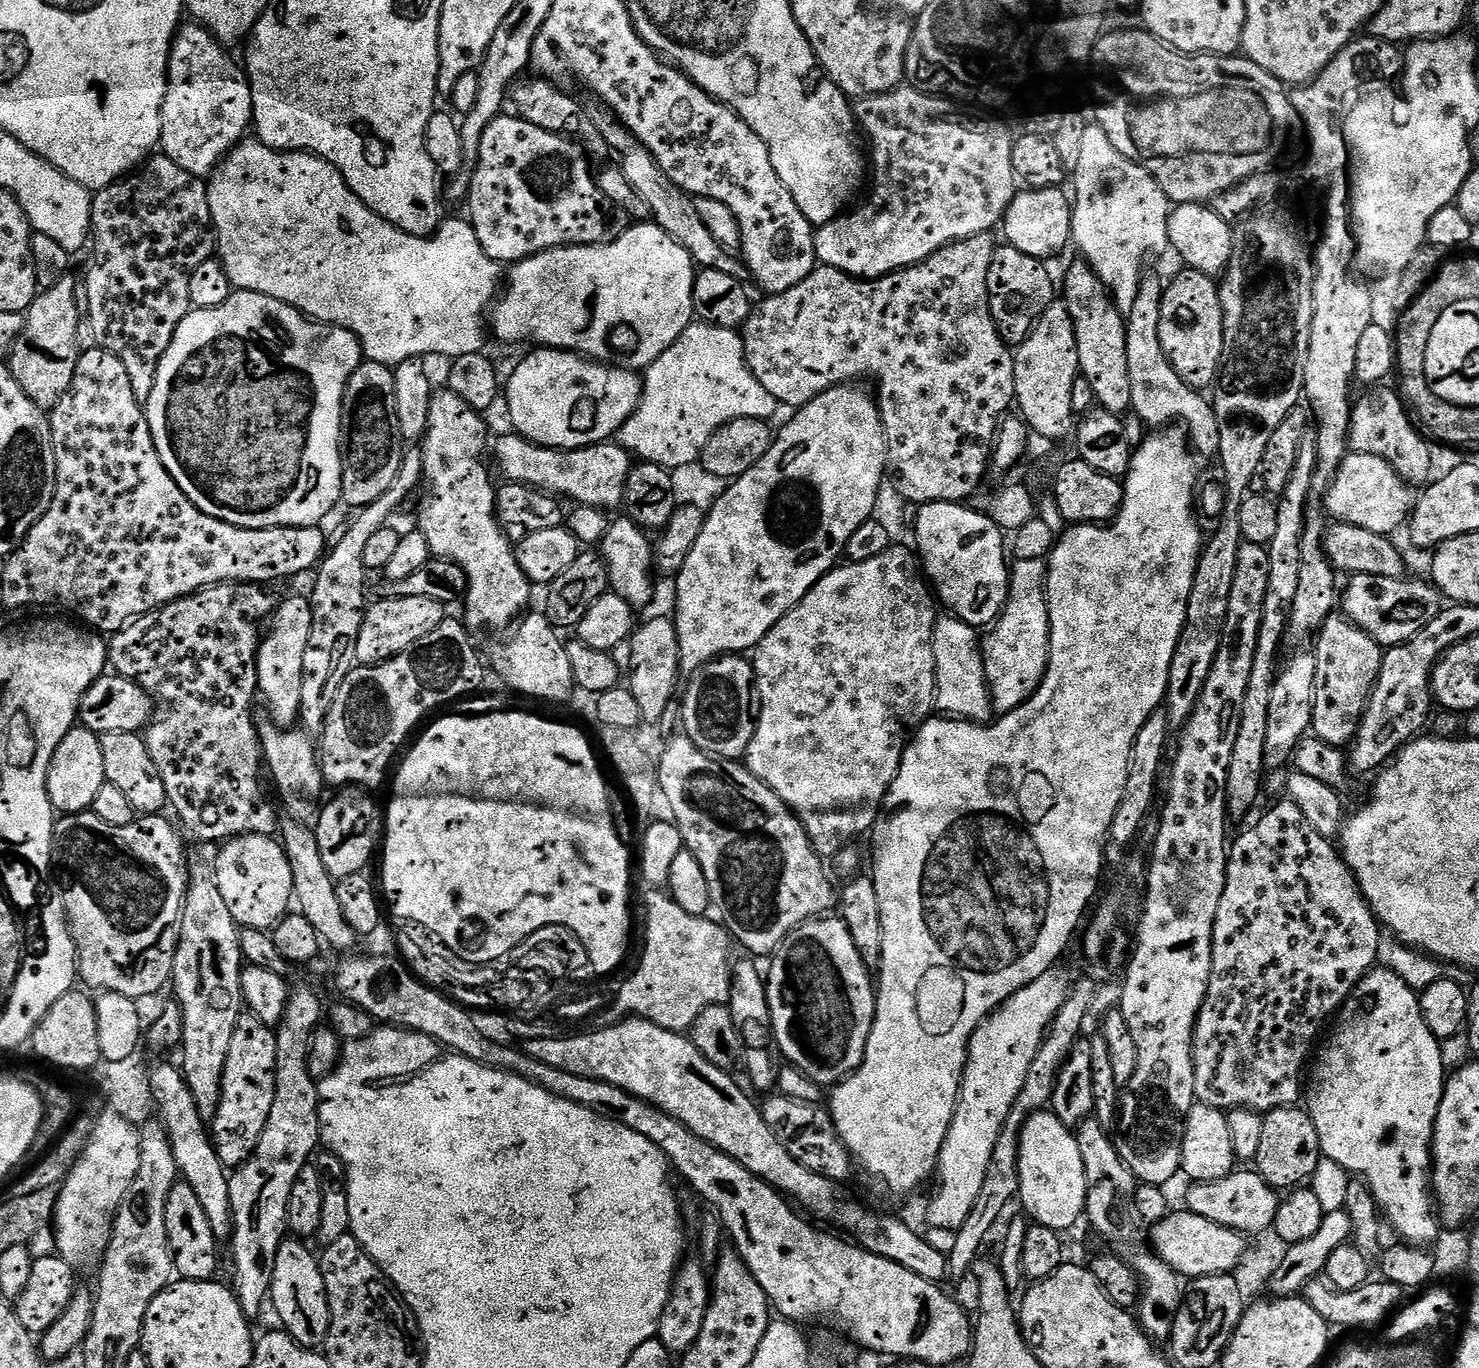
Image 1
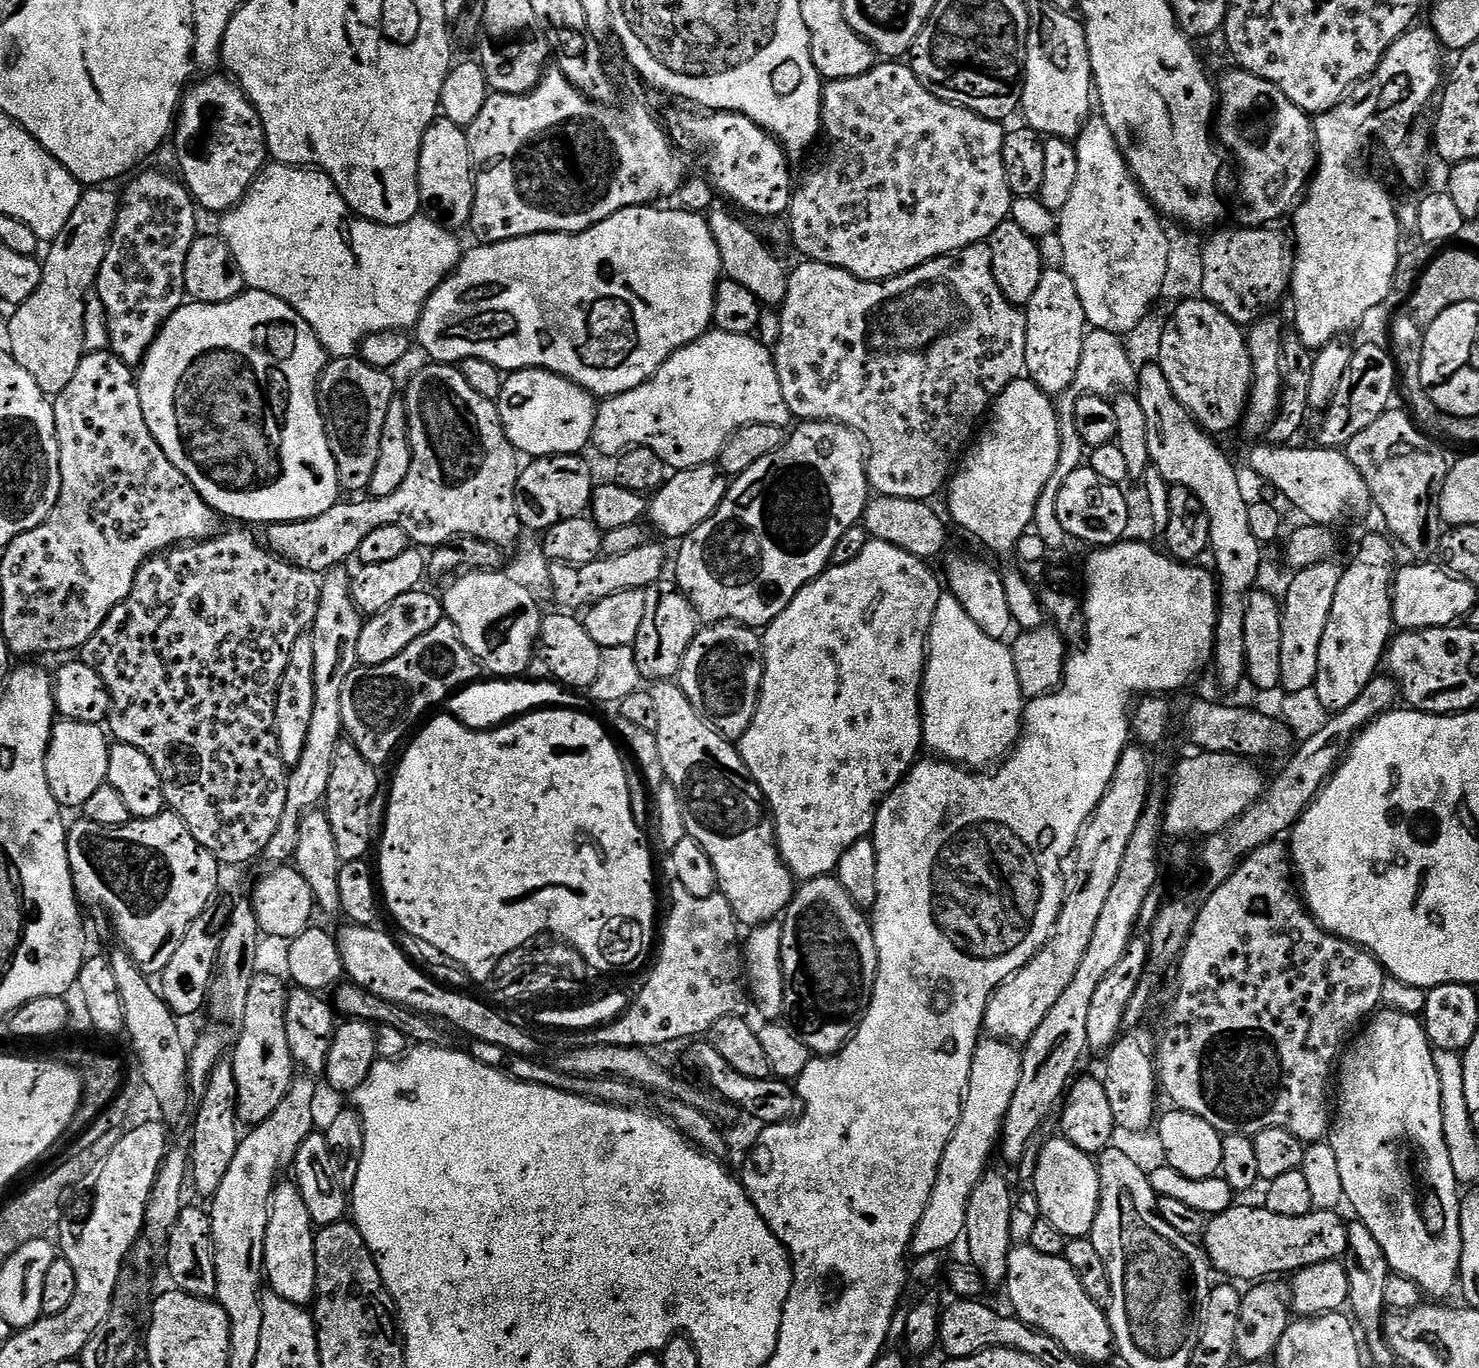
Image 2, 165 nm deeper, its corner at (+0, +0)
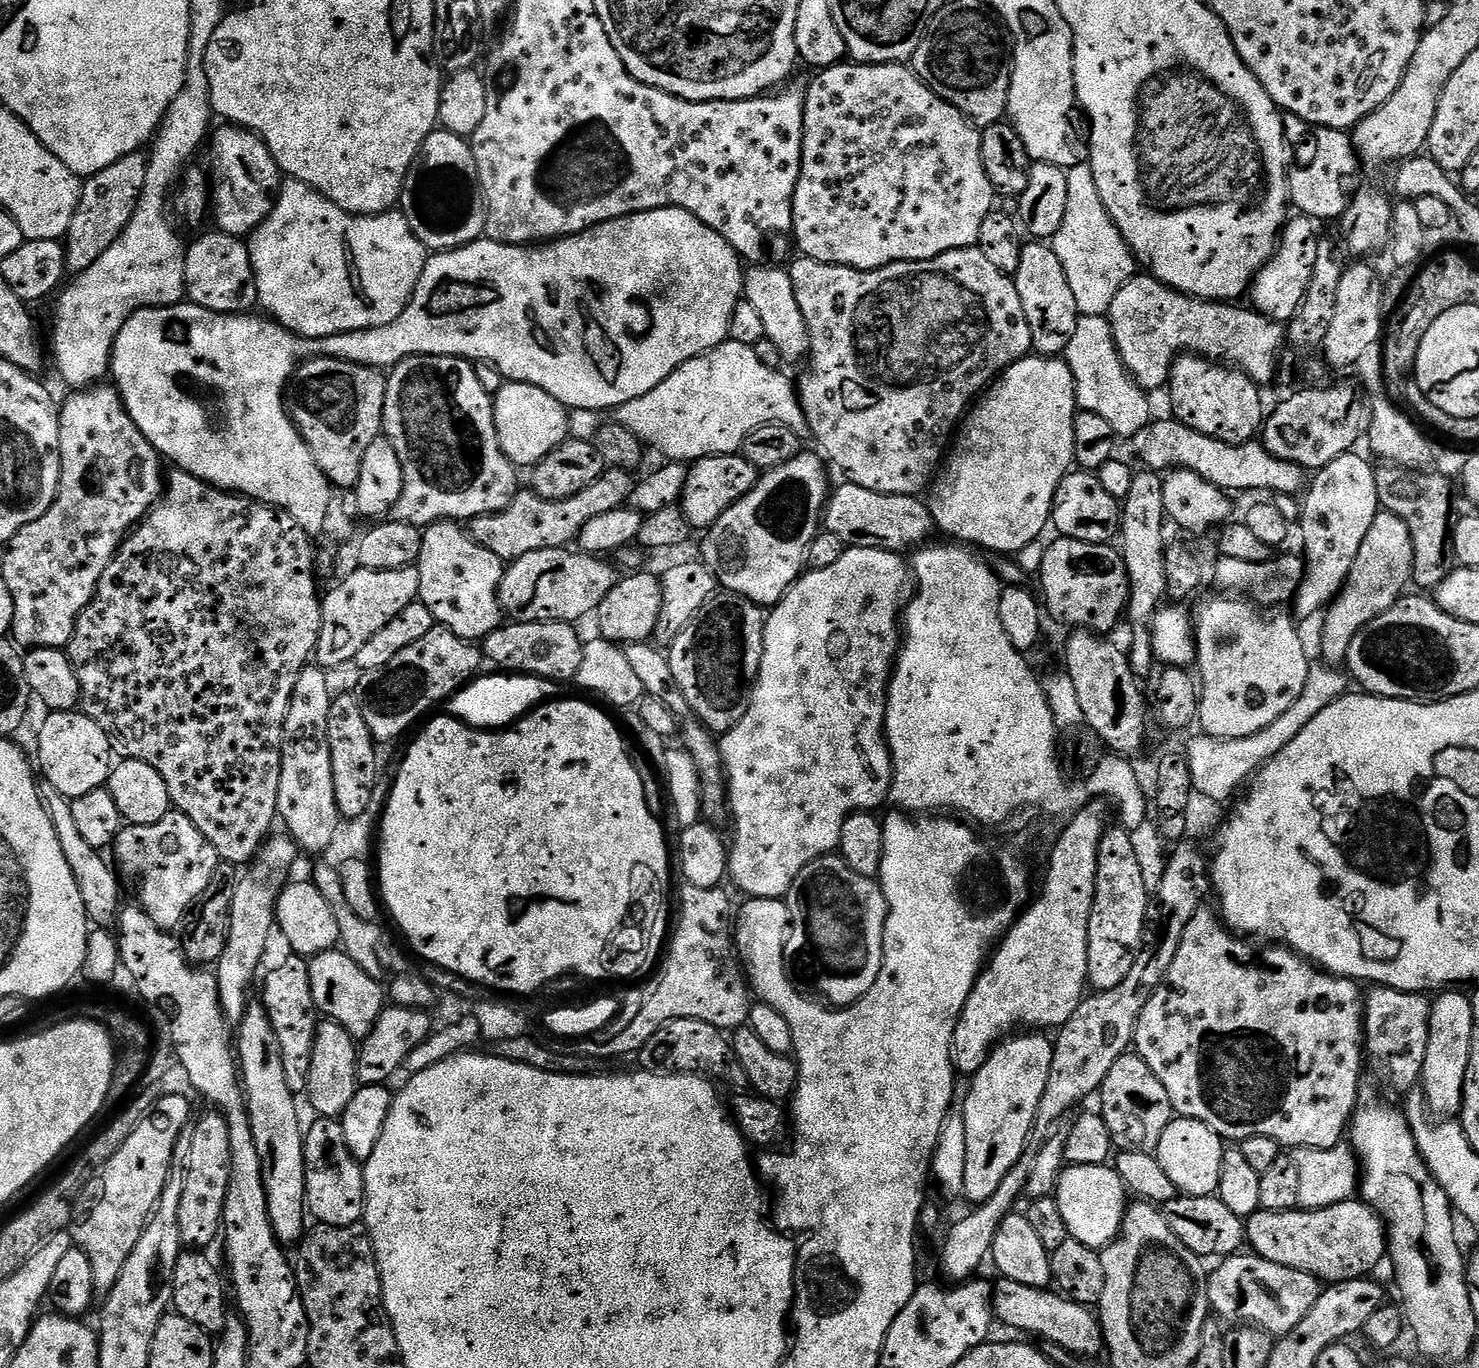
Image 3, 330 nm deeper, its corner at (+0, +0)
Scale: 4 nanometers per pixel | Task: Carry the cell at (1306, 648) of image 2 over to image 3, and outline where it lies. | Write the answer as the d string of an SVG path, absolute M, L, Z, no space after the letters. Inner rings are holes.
M1353 450L1334 458L1334 462L1313 475L1316 476L1313 480L1311 477L1303 493L1300 536L1304 539L1304 581L1294 597L1297 617L1319 617L1339 596L1374 518L1382 511L1376 485L1377 469L1371 468L1358 453Z

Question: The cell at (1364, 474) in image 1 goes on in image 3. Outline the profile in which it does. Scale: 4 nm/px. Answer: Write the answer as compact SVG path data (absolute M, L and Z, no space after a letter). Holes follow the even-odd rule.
M1175 418L1157 419L1142 429L1134 438L1136 452L1145 469L1163 473L1173 468L1185 468L1223 488L1229 494L1235 492L1281 492L1284 496L1299 493L1306 484L1305 469L1297 464L1274 458L1263 443L1227 444L1218 438L1210 438ZM1160 420L1160 421L1159 421ZM1305 476L1305 480L1304 480ZM1301 487L1301 488L1300 488ZM1300 488L1300 489L1299 489Z

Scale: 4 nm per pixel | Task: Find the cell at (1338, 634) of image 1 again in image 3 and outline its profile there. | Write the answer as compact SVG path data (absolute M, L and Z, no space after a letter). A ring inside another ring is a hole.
M1381 511L1374 518L1366 539L1354 558L1354 566L1339 596L1323 613L1324 625L1320 628L1319 659L1327 665L1340 666L1347 661L1350 642L1366 625L1374 622L1378 614L1386 614L1409 591L1414 566L1414 542L1410 530L1398 514Z

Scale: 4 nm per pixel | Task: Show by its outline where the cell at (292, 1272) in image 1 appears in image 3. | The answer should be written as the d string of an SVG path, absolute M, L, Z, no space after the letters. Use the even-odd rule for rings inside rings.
M249 1003L244 1022L239 1025L234 1047L238 1053L238 1067L250 1126L254 1130L254 1146L258 1146L258 1158L262 1158L262 1178L266 1186L266 1210L270 1210L270 1226L281 1244L296 1246L306 1235L306 1128L305 1125L300 1125L300 1112L296 1109L298 1096L290 1090L290 1082L286 1082L282 1046L278 1046L278 1034L274 1034L274 1026L270 1024L263 1003Z

